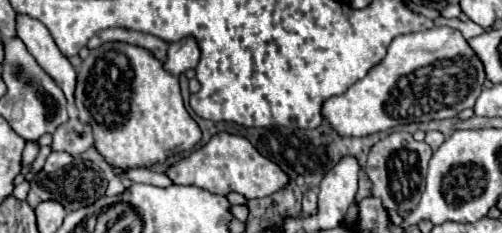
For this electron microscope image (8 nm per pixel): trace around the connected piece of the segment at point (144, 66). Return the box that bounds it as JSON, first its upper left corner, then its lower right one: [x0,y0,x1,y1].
[76,43,202,171]

